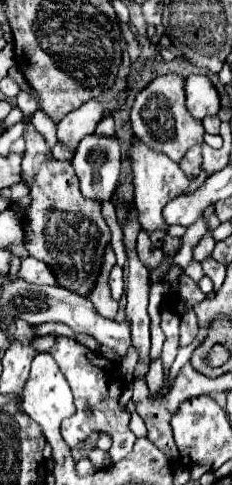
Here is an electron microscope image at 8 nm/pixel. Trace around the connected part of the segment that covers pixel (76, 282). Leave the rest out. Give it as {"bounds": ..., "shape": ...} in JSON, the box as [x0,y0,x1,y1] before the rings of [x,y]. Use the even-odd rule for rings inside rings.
{"bounds":[22,124,110,296],"shape":[[[28,124],[24,130],[24,140],[26,140],[26,154],[22,160],[22,182],[30,190],[30,204],[24,210],[24,234],[26,234],[26,250],[30,256],[44,260],[56,274],[58,274],[58,284],[74,290],[82,296],[86,296],[94,280],[98,278],[100,264],[102,264],[102,254],[106,244],[110,242],[110,230],[100,214],[100,202],[94,202],[90,198],[84,198],[82,192],[78,190],[78,178],[75,174],[71,161],[54,160],[50,146],[46,144],[44,136]]]}

